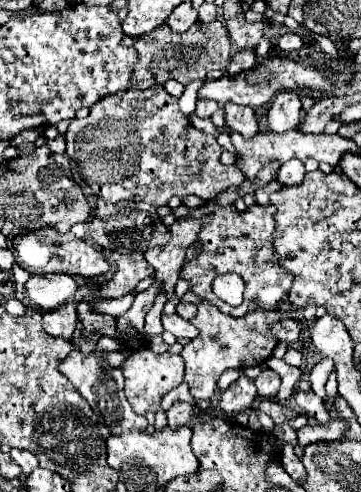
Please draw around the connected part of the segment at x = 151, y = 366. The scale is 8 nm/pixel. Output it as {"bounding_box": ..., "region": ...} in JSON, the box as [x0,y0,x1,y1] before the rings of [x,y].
{"bounding_box":[120,339,184,415],"region":[[[138,339],[126,341],[126,345],[130,347],[130,355],[124,361],[124,365],[120,367],[124,377],[126,377],[126,389],[124,391],[126,391],[126,397],[132,405],[132,409],[138,415],[146,415],[148,411],[156,413],[158,407],[160,407],[162,397],[184,381],[184,363],[182,363],[180,355],[172,355],[168,351],[162,353],[162,355],[156,355],[148,347],[136,345],[134,341],[138,341]]]}

